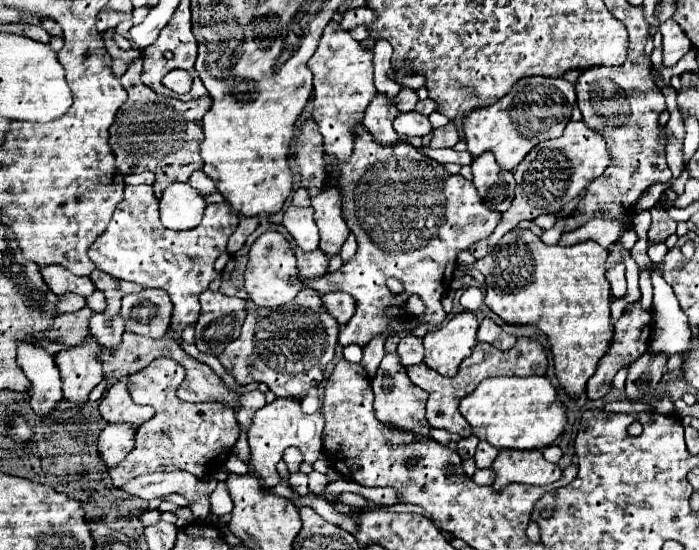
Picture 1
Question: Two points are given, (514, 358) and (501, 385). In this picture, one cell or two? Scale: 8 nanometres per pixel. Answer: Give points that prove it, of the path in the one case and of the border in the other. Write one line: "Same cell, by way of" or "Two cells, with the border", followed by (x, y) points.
Two cells, with the border (464, 398), (464, 396), (468, 396), (468, 394), (476, 390), (482, 383), (482, 380), (492, 376), (520, 377), (546, 375)

